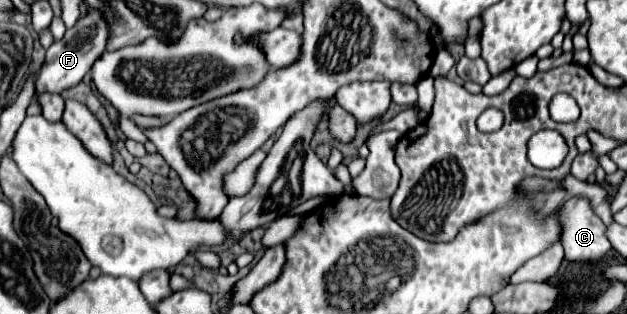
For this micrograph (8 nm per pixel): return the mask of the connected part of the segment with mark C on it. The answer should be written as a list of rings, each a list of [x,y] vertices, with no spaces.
[[[573,196],[557,210],[565,258],[571,262],[599,262],[611,250],[605,224],[593,212],[587,198]]]

